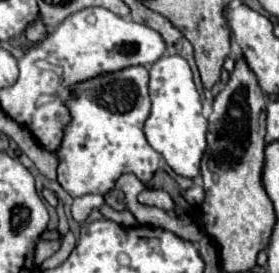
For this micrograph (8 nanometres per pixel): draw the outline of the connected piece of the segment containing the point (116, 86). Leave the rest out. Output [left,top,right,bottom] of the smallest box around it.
[55,64,163,198]

